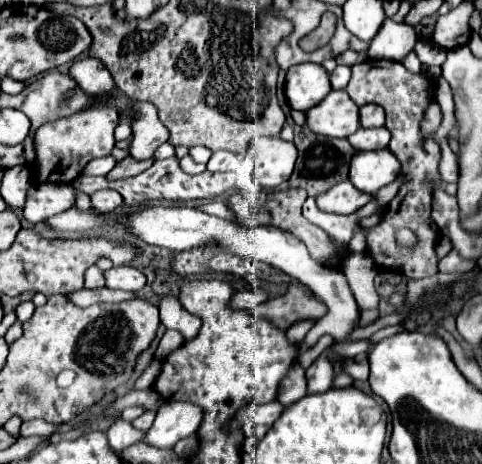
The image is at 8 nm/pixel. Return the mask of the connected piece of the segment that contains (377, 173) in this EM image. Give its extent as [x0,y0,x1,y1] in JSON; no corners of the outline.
[350,149,400,195]

